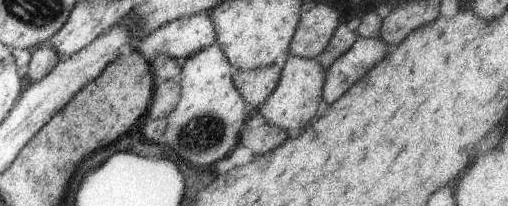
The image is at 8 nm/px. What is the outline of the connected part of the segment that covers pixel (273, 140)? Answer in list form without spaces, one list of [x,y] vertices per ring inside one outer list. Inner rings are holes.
[[[267,124],[257,129],[242,129],[238,139],[239,147],[249,149],[255,155],[273,151],[287,139],[287,132],[279,127]]]

